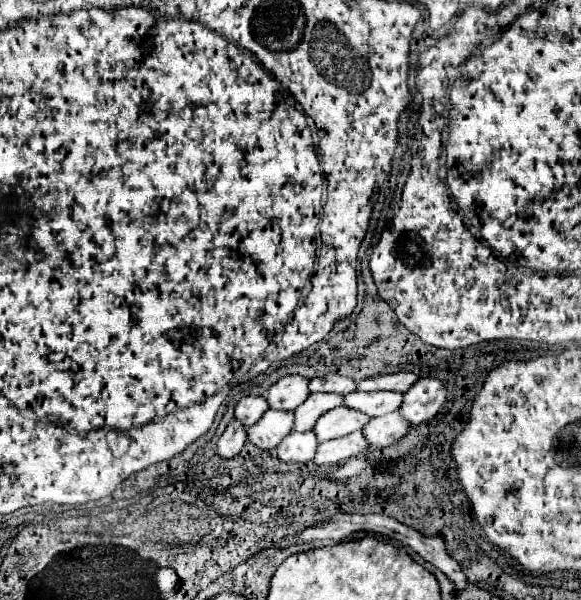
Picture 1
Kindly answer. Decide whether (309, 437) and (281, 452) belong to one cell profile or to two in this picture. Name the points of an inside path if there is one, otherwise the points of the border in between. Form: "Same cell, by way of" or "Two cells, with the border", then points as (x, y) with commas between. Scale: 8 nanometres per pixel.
Same cell, by way of (293, 447), (285, 454)

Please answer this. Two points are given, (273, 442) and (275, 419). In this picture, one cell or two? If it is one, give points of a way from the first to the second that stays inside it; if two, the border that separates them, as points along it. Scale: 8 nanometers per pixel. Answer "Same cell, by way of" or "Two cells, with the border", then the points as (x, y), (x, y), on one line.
Same cell, by way of (269, 431)

